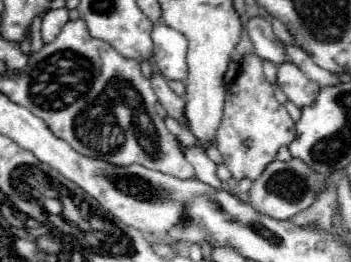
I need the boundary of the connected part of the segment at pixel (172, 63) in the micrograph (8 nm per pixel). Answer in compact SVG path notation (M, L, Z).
M157 22L153 28L153 42L155 42L155 50L153 50L153 64L157 68L157 72L161 72L167 80L185 80L187 78L187 38Z

